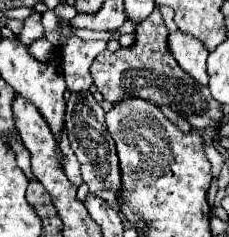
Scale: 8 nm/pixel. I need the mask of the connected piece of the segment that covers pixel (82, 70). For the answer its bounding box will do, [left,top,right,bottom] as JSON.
[58,35,106,91]

